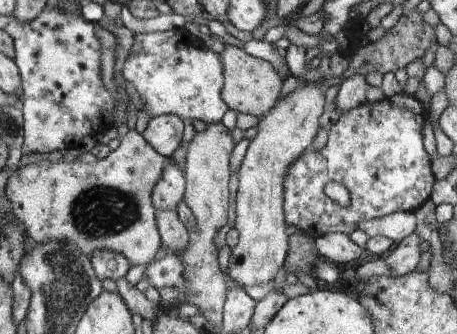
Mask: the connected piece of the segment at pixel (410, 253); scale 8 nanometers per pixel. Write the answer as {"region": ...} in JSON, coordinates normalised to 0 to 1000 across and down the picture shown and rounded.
{"region":[[[904,698],[895,713],[864,731],[856,754],[840,766],[856,802],[856,826],[864,832],[886,826],[912,805],[919,784],[921,728],[915,704]]]}

